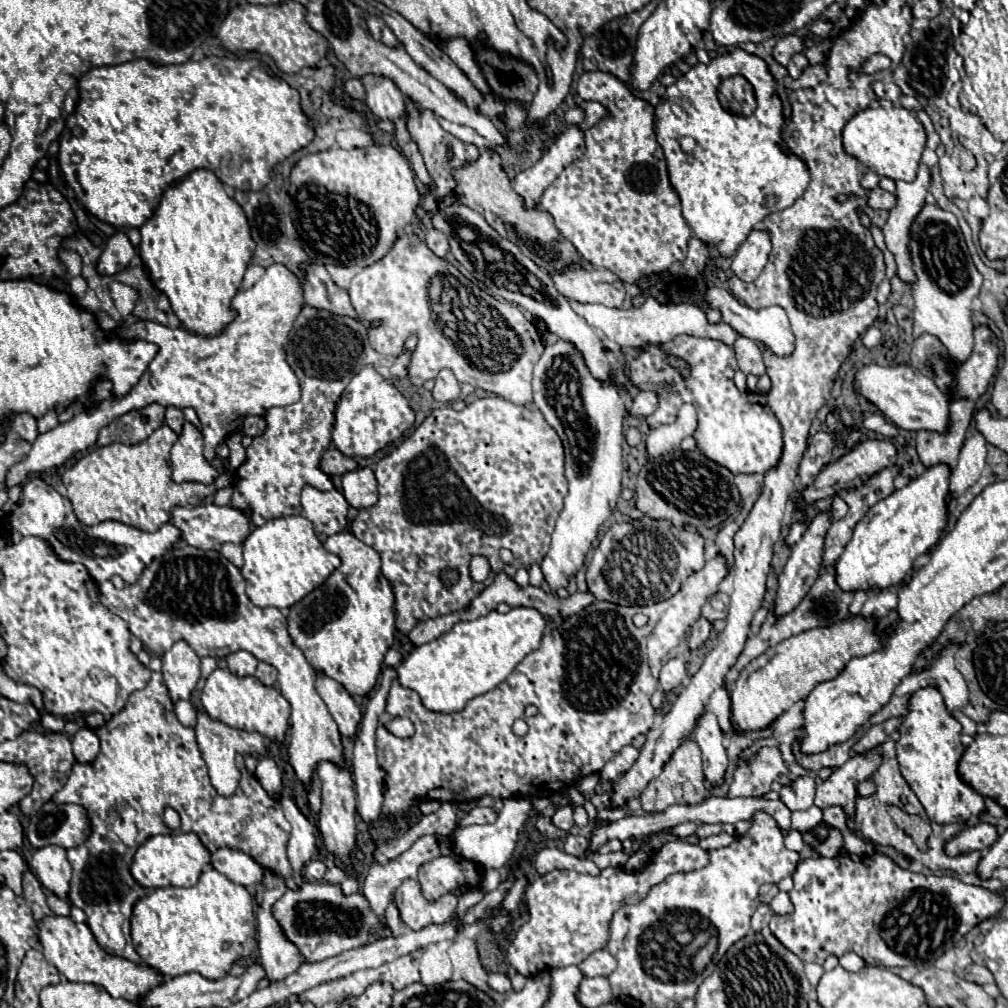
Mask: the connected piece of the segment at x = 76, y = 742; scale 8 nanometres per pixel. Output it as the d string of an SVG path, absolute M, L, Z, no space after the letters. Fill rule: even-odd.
M82 728L72 736L72 750L80 764L88 764L100 752L100 740L90 728Z

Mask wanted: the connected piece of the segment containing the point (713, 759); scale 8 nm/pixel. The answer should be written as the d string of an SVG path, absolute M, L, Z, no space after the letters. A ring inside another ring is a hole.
M710 712L702 714L694 736L702 750L706 780L710 780L712 786L720 786L724 782L724 772L728 768L728 756L726 756L726 748L722 746L724 736L716 716Z

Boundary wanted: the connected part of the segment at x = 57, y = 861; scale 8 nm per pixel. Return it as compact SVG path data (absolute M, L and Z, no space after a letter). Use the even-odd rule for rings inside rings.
M44 846L34 850L30 870L36 874L40 884L54 892L58 898L66 898L70 890L72 868L66 860L66 850L60 846Z

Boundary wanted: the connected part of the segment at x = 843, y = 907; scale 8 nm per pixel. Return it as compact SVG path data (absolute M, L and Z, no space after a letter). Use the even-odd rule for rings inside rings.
M876 852L870 858L852 860L848 854L838 854L834 858L806 858L798 864L792 874L794 888L788 892L794 904L794 912L770 920L772 934L792 950L802 962L824 964L832 956L842 956L846 952L856 952L866 964L902 968L902 966L924 966L938 960L946 950L954 948L956 940L962 938L978 922L994 916L1004 906L1004 896L1000 892L984 890L982 886L970 886L952 876L922 876L894 864L886 854Z

